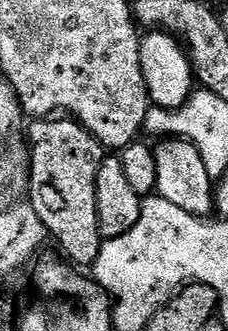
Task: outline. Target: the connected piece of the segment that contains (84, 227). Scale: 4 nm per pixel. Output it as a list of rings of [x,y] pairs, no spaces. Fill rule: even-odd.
[[[68,116],[33,121],[27,127],[26,142],[30,147],[32,210],[38,212],[44,229],[60,241],[61,248],[77,267],[92,268],[102,243],[96,212],[96,177],[106,162],[105,147],[85,126]]]

